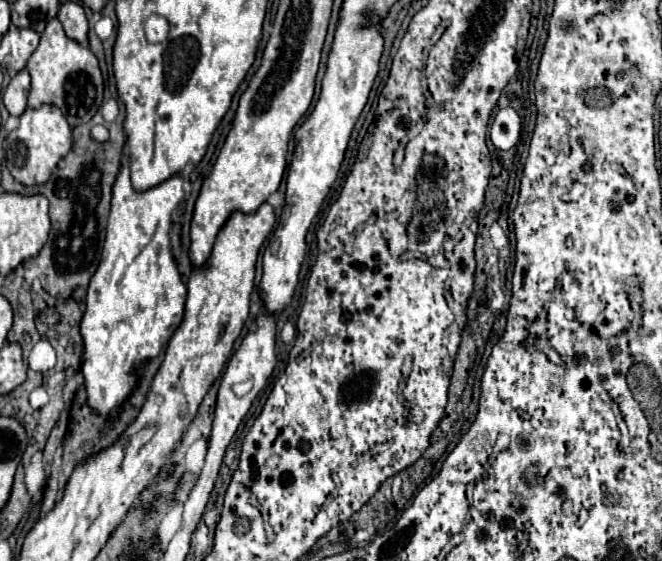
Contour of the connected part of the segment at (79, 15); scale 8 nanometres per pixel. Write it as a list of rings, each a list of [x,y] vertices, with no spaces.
[[[65,3],[59,9],[59,21],[73,41],[79,41],[81,45],[87,45],[87,17],[81,5],[77,3]]]

